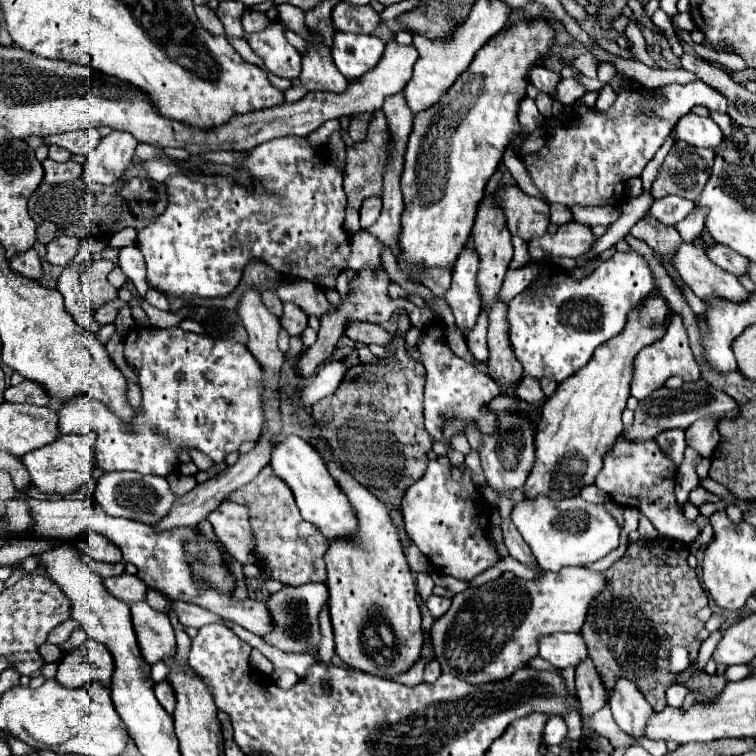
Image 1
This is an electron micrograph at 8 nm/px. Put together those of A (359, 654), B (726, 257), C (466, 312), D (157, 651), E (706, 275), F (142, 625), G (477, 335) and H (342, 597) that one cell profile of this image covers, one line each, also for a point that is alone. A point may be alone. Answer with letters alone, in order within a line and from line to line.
A H
B
C
D F
E
G

